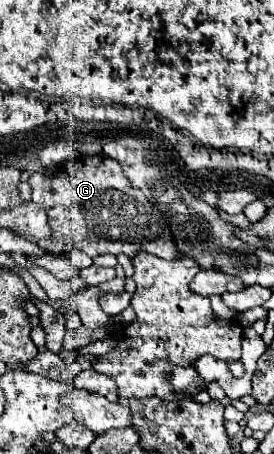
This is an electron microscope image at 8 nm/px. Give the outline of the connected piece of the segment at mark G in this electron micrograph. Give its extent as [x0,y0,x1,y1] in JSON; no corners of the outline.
[29,154,183,260]

